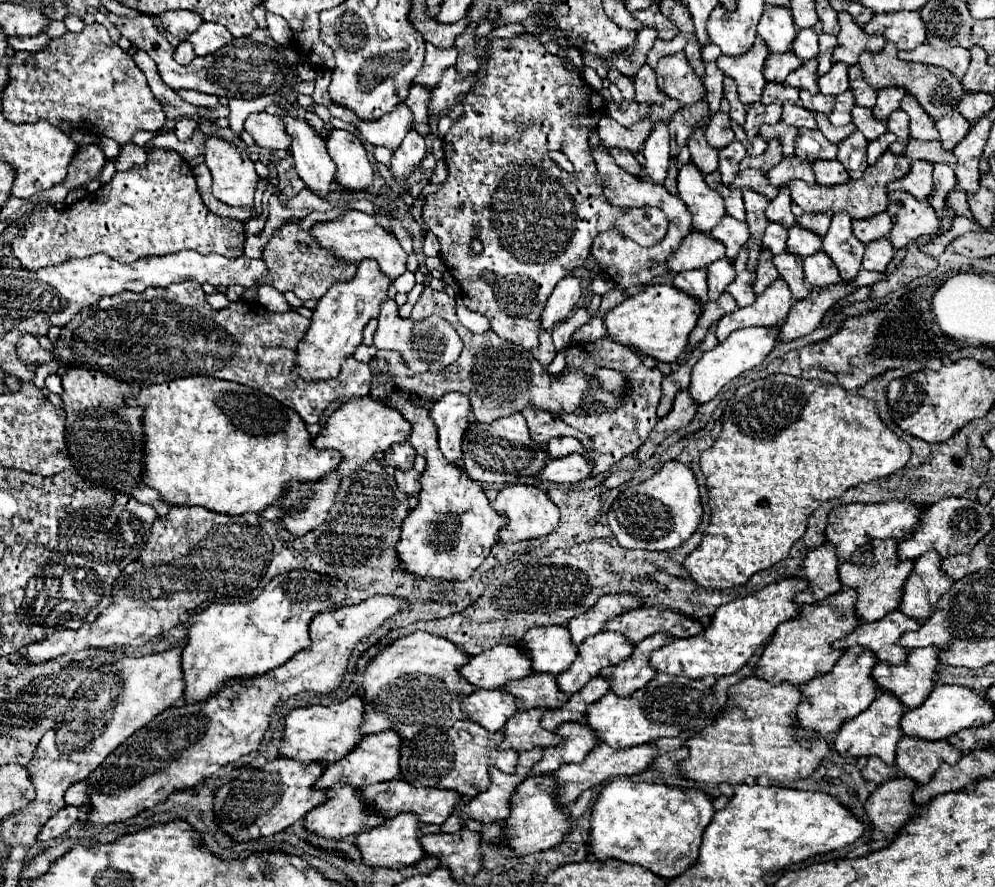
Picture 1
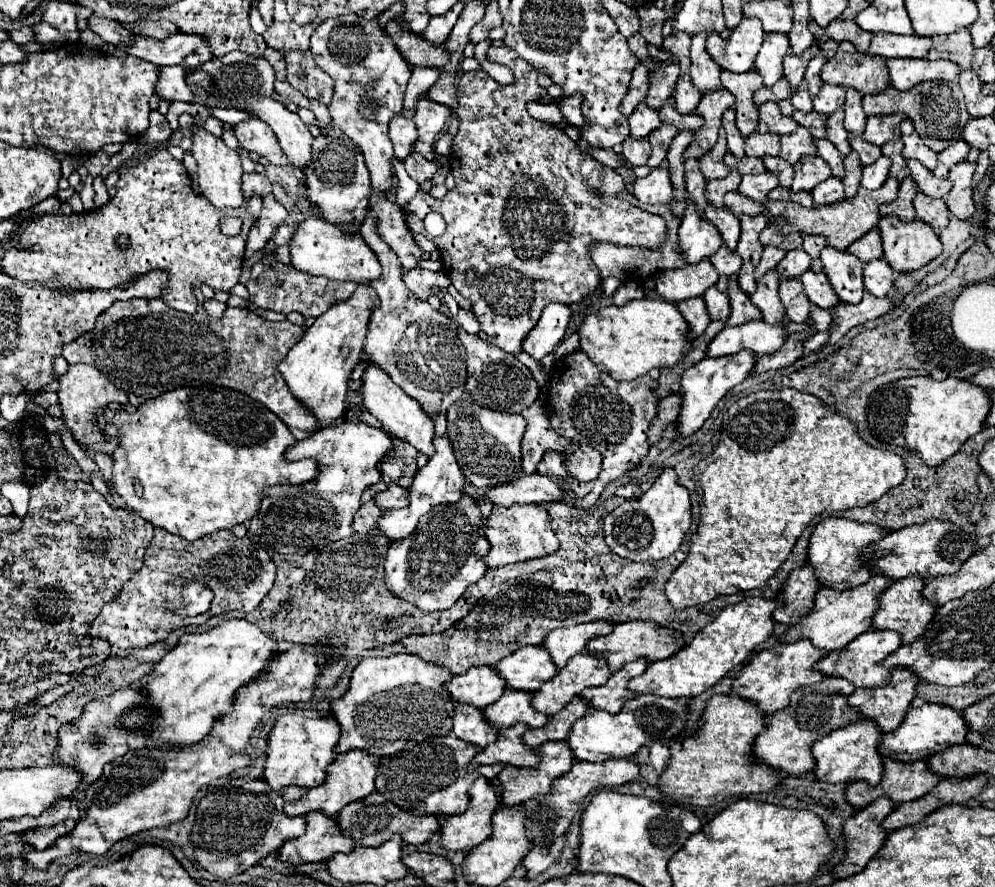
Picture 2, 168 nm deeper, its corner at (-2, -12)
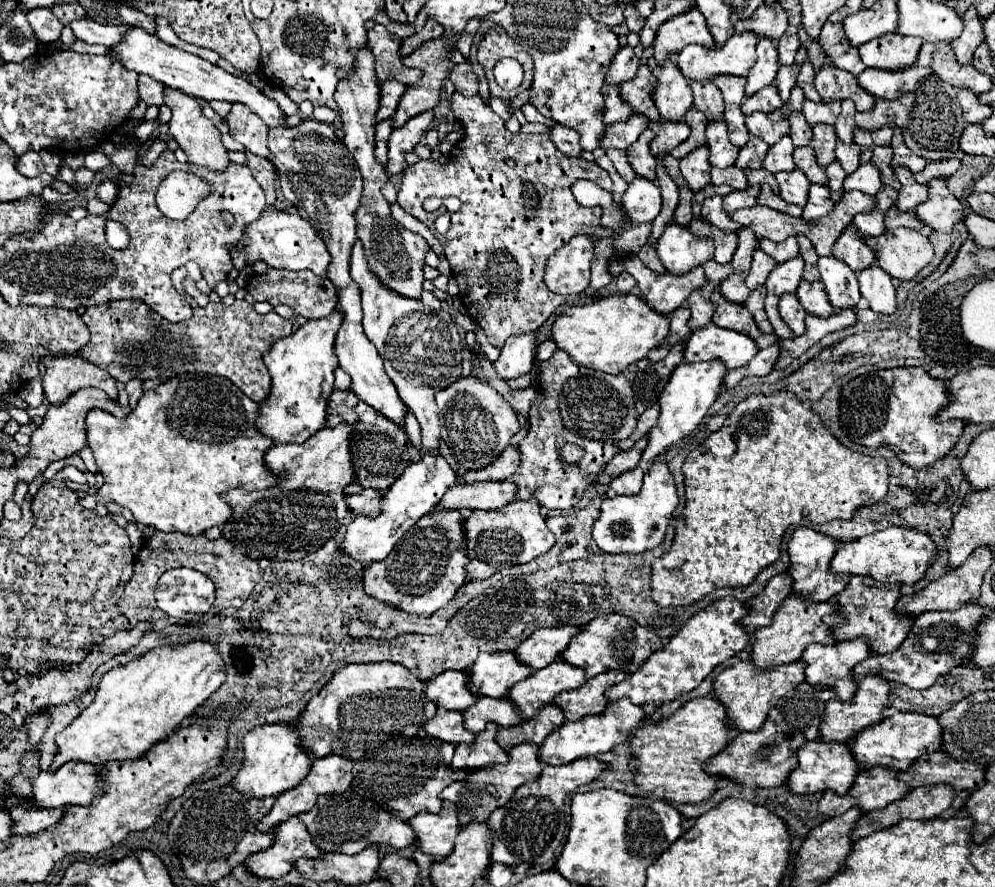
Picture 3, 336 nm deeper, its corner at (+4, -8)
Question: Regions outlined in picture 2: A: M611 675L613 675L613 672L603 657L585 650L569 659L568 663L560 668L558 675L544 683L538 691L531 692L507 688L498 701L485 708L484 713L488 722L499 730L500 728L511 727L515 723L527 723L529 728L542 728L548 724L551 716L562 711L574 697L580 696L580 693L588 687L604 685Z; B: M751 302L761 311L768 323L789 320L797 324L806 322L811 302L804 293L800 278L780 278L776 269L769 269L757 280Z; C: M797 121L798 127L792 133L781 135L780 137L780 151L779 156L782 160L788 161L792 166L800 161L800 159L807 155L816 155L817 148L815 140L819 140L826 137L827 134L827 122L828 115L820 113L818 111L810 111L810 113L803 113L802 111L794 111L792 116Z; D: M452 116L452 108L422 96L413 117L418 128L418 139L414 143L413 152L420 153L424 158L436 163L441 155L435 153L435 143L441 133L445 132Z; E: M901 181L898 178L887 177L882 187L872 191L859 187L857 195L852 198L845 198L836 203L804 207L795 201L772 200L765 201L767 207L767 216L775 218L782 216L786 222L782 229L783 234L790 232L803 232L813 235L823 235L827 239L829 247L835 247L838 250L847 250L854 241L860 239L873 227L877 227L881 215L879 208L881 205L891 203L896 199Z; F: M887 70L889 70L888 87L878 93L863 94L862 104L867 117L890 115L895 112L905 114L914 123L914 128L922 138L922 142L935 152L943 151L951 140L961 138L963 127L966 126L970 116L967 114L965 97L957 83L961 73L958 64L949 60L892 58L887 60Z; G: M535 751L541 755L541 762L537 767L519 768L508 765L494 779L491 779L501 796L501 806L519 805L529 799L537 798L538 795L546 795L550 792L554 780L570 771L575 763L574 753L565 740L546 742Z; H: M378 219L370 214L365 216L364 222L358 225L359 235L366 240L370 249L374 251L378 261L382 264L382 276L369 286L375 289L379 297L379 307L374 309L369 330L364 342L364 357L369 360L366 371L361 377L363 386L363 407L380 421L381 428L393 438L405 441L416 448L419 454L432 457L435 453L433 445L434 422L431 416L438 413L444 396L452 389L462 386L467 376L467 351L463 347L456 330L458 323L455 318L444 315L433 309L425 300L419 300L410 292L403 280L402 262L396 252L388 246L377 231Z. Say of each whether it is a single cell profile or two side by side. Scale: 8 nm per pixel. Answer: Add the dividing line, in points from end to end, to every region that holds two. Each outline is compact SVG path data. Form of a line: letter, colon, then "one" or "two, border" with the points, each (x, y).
A: two, border (534, 692), (531, 703), (538, 710), (550, 716)
B: two, border (780, 278), (778, 293), (786, 318)
C: two, border (798, 124), (801, 124), (815, 139)
D: one
E: one
F: two, border (956, 81), (941, 79), (924, 80), (917, 82), (906, 90), (900, 90), (889, 84)
G: one
H: two, border (369, 362), (379, 366), (430, 416)

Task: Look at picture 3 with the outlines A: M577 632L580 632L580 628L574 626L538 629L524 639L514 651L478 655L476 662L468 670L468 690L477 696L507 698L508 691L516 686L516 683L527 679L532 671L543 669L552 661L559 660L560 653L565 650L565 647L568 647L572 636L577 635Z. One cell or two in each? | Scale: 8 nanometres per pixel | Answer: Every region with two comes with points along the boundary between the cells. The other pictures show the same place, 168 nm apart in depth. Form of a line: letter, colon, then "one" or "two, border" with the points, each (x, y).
A: two, border (513, 651), (513, 654), (521, 662), (534, 670)

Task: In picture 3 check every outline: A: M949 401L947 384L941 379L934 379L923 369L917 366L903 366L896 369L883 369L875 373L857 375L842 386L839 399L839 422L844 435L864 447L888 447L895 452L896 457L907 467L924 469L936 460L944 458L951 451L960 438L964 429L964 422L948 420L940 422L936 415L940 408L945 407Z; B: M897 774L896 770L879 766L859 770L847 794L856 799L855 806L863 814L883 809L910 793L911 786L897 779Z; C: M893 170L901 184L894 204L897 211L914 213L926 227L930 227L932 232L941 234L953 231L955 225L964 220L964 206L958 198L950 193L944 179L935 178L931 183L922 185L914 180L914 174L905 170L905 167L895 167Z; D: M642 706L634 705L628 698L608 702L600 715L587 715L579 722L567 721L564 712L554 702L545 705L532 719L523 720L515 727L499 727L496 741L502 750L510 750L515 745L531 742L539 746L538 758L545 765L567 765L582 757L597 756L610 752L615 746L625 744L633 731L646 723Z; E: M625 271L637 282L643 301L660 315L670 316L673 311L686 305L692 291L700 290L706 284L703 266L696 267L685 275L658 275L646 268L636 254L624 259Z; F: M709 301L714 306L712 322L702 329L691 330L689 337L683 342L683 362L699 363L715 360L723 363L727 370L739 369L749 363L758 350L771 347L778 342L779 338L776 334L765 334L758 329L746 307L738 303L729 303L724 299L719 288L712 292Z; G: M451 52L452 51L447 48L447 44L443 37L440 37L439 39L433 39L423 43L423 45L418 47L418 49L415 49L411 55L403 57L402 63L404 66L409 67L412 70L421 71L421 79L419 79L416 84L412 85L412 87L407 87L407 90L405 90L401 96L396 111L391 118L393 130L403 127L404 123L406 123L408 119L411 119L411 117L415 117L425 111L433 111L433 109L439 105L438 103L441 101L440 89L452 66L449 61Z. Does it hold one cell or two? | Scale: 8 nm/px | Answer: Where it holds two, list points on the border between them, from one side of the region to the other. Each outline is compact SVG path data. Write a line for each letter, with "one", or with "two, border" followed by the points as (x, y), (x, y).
A: one
B: one
C: two, border (927, 185), (927, 196), (911, 212)
D: two, border (566, 721), (552, 732), (538, 745)
E: one
F: two, border (711, 323), (746, 334), (755, 344), (757, 350)
G: one

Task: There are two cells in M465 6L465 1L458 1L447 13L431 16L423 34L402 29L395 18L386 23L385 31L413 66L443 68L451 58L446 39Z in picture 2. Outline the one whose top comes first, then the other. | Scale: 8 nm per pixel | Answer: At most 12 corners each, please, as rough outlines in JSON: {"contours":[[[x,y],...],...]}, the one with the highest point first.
{"contours":[[[458,1],[447,13],[431,16],[424,39],[445,44],[465,6]],[[395,18],[385,31],[413,66],[443,68],[445,44],[402,29]]]}

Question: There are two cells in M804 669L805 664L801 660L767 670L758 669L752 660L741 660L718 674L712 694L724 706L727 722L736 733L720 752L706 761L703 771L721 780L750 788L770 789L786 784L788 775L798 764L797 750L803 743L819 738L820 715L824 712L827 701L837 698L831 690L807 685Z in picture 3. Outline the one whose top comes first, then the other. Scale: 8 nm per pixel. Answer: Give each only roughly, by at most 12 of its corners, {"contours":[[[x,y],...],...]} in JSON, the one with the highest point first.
{"contours":[[[801,660],[767,670],[737,661],[712,694],[735,732],[757,731],[805,682]],[[802,682],[760,729],[734,733],[703,771],[750,788],[786,784],[836,698]]]}

